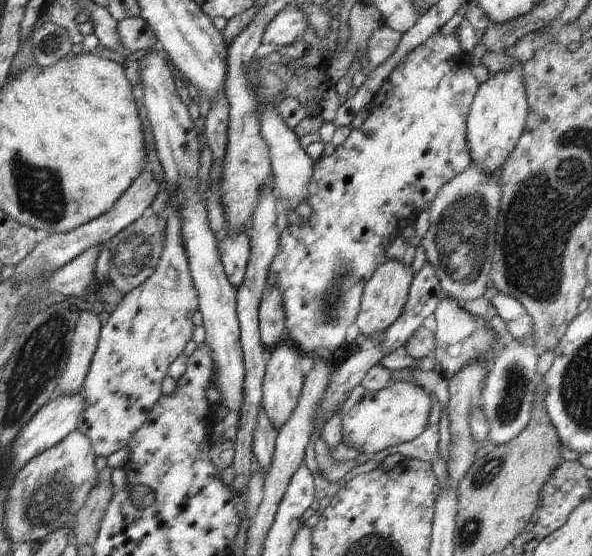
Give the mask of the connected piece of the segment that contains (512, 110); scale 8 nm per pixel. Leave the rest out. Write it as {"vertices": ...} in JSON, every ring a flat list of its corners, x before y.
{"vertices":[[516,61,510,68,492,76,479,85,474,95,467,116,468,131,466,131,471,163,476,163,486,173,494,173,496,169,502,168,504,161,508,159,508,155,512,153,512,149,516,147,520,135,524,132,529,113,523,63]]}

